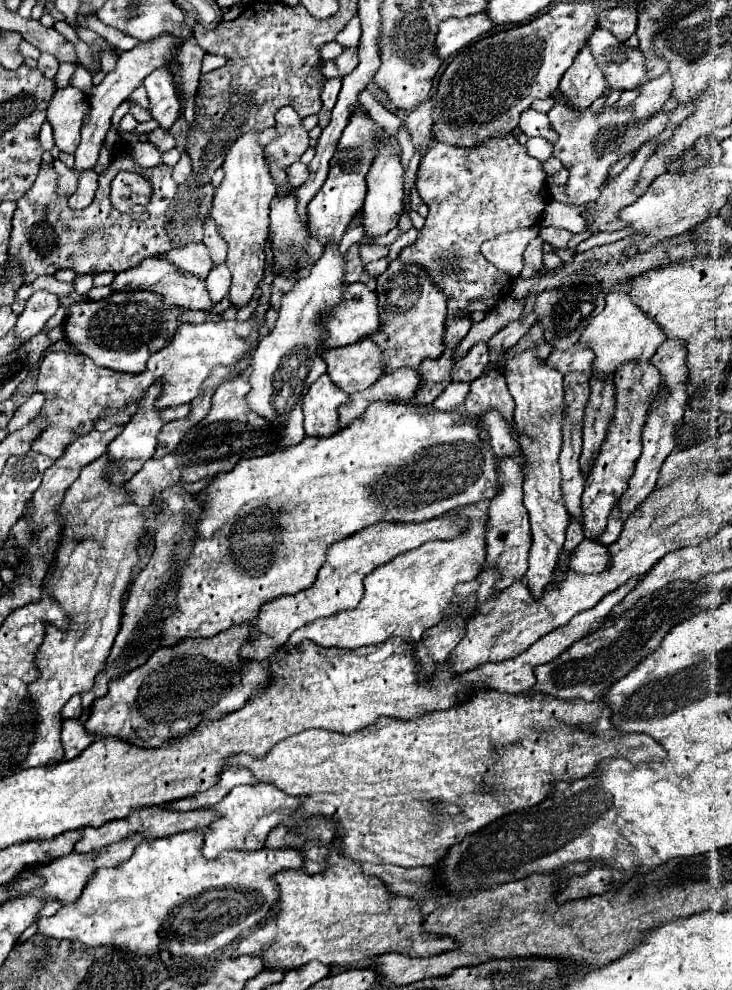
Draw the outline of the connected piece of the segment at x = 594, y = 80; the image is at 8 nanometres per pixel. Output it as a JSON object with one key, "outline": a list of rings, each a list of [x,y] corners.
{"outline":[[[583,48],[571,68],[563,74],[559,84],[559,96],[577,112],[591,106],[603,92],[605,92],[605,80],[599,72],[599,66],[595,64],[593,56]]]}

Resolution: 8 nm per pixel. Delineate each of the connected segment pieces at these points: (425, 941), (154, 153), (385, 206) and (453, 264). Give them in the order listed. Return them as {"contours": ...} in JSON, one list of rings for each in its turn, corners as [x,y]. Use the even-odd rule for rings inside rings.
{"contours":[[[[331,850],[327,856],[327,868],[319,874],[307,874],[305,870],[285,870],[275,876],[275,882],[281,888],[281,896],[277,906],[267,916],[267,924],[255,930],[249,938],[239,942],[239,954],[261,954],[267,970],[295,970],[305,966],[311,960],[319,960],[327,966],[347,966],[359,962],[363,958],[377,958],[387,952],[403,952],[409,948],[409,956],[435,956],[445,950],[459,948],[457,940],[449,936],[429,934],[423,930],[423,902],[397,896],[387,890],[383,880],[377,876],[369,876],[361,870],[361,864],[345,858],[339,850]],[[265,940],[273,940],[275,944],[265,948]]],[[[135,142],[131,146],[131,158],[141,168],[153,168],[161,164],[161,152],[149,142]]],[[[385,144],[379,150],[379,156],[371,164],[371,170],[367,174],[367,198],[361,210],[361,224],[365,228],[365,236],[377,238],[393,230],[403,214],[403,166],[399,162],[399,156],[393,152],[389,144]]],[[[515,136],[489,140],[473,150],[433,142],[421,158],[417,192],[429,206],[429,216],[419,230],[417,240],[401,250],[399,260],[403,264],[423,266],[431,276],[431,282],[445,294],[449,314],[443,344],[455,348],[473,322],[471,318],[453,318],[453,312],[489,312],[511,292],[511,280],[483,258],[481,244],[499,234],[531,228],[541,222],[541,214],[551,200],[547,176],[543,174],[539,160],[531,158],[527,148],[521,146]]]]}

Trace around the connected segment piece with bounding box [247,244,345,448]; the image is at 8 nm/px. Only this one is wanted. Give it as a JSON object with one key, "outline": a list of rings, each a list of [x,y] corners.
{"outline":[[[329,244],[325,254],[317,260],[311,274],[295,284],[295,288],[281,298],[279,318],[275,328],[263,336],[253,352],[247,404],[253,412],[263,416],[275,430],[279,430],[279,448],[295,446],[305,438],[301,400],[307,388],[325,374],[325,362],[321,358],[319,346],[325,338],[325,320],[331,310],[341,302],[345,286],[341,284],[345,276],[345,258],[339,250]]]}

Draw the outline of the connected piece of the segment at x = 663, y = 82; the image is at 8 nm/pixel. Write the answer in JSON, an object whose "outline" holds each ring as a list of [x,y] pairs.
{"outline":[[[663,74],[657,80],[649,80],[647,84],[637,88],[637,98],[633,100],[631,108],[633,112],[633,120],[647,120],[653,114],[657,114],[661,110],[661,106],[667,102],[671,92],[671,74]]]}

